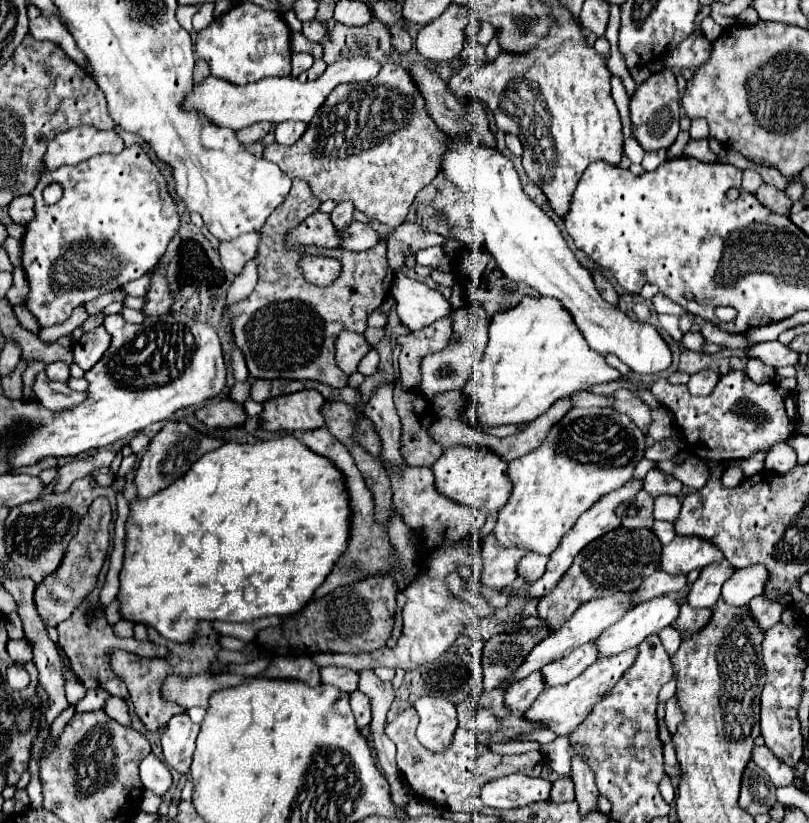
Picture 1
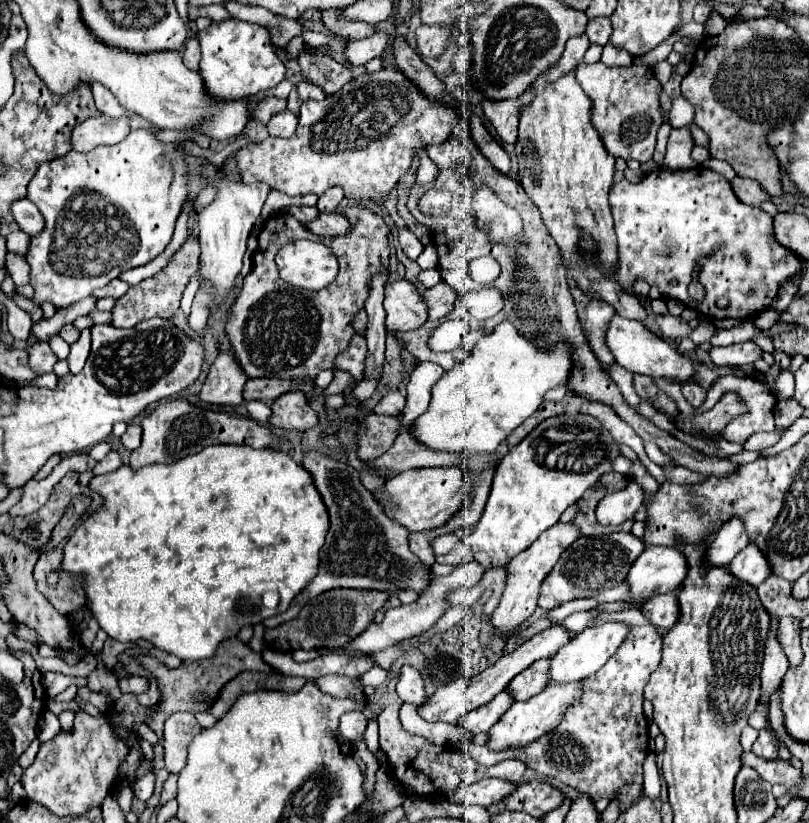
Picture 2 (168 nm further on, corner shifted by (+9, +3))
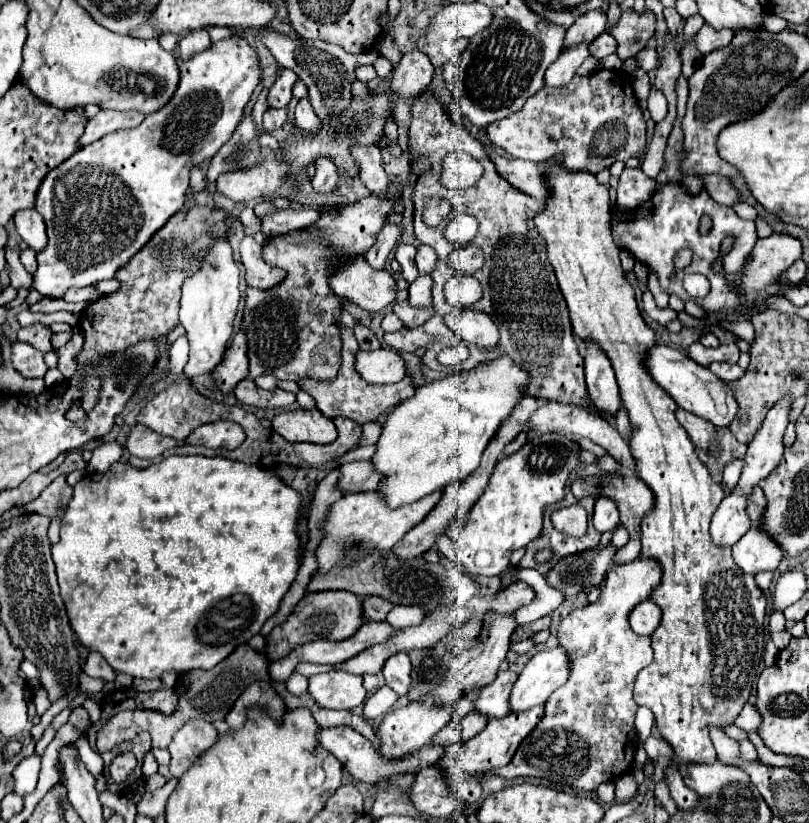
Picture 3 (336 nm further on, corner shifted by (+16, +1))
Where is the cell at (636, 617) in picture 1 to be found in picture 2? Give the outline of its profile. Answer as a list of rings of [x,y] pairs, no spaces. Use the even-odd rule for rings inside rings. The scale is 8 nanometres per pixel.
[[[607,622],[603,626],[587,628],[579,632],[569,644],[559,648],[555,656],[551,656],[551,666],[549,666],[549,684],[569,684],[569,682],[579,682],[587,678],[589,674],[595,674],[619,648],[623,642],[623,636],[627,636],[629,626],[627,624],[617,624],[617,622]]]

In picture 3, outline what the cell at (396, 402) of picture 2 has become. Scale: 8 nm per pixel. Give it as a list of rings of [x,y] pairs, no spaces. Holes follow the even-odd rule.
[[[366,422],[364,426],[364,436],[362,436],[362,446],[364,444],[376,444],[376,438],[380,436],[382,424],[380,422]]]

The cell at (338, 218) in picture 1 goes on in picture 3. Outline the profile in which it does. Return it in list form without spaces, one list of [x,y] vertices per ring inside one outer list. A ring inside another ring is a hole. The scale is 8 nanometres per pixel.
[[[320,158],[316,164],[316,176],[312,178],[312,188],[318,194],[328,194],[338,184],[338,170],[328,158]]]

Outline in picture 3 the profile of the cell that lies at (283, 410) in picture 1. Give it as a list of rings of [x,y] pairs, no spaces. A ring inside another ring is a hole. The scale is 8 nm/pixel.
[[[288,410],[272,420],[272,428],[288,442],[316,442],[328,444],[336,438],[334,422],[318,410]]]

